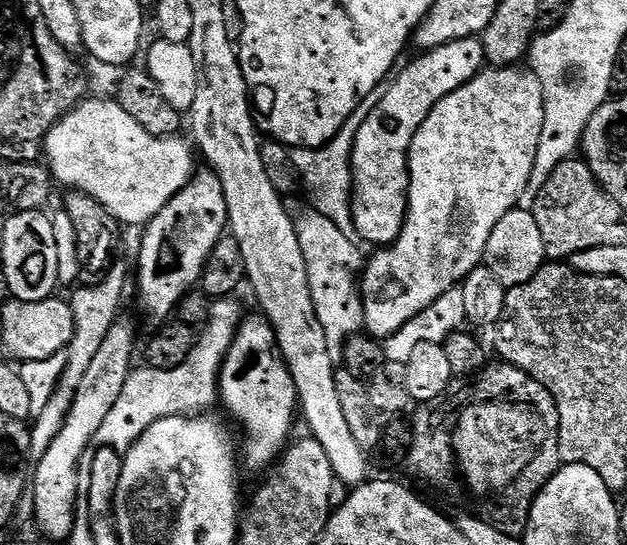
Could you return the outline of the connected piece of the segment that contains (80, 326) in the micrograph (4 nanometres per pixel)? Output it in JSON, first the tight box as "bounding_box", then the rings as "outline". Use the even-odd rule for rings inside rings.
{"bounding_box":[30,265,127,447],"outline":[[[114,265],[110,266],[112,269],[108,271],[104,281],[99,281],[96,285],[87,285],[84,289],[76,288],[74,290],[76,293],[69,297],[69,304],[75,319],[75,335],[66,348],[69,355],[68,366],[65,367],[54,394],[49,399],[48,406],[34,418],[30,426],[32,446],[46,447],[57,439],[59,432],[65,427],[77,391],[85,379],[85,373],[89,371],[89,366],[96,358],[101,343],[105,343],[105,337],[109,335],[109,327],[113,327],[113,323],[121,316],[119,308],[123,305],[123,288],[127,285],[127,269],[123,265]]]}

